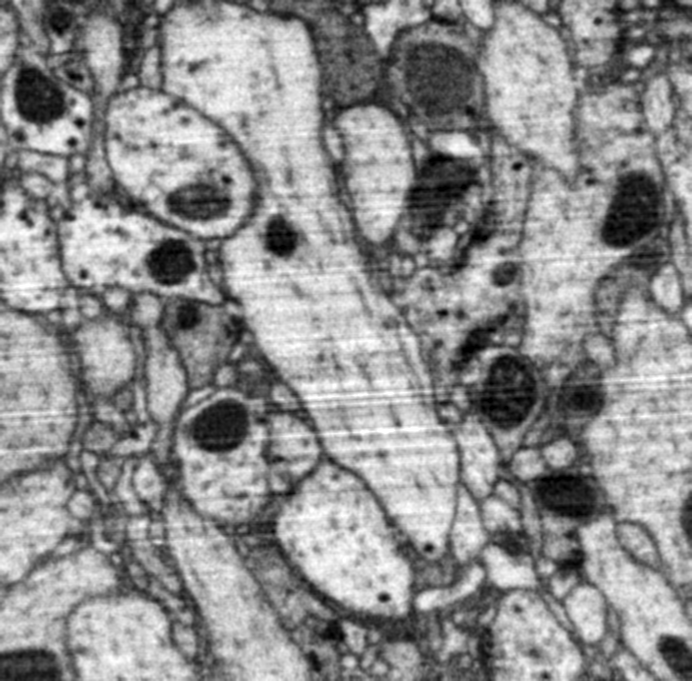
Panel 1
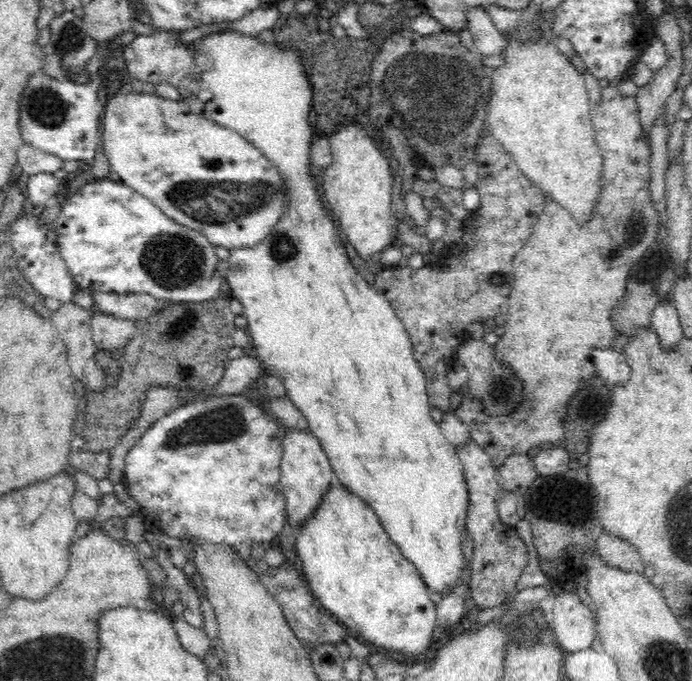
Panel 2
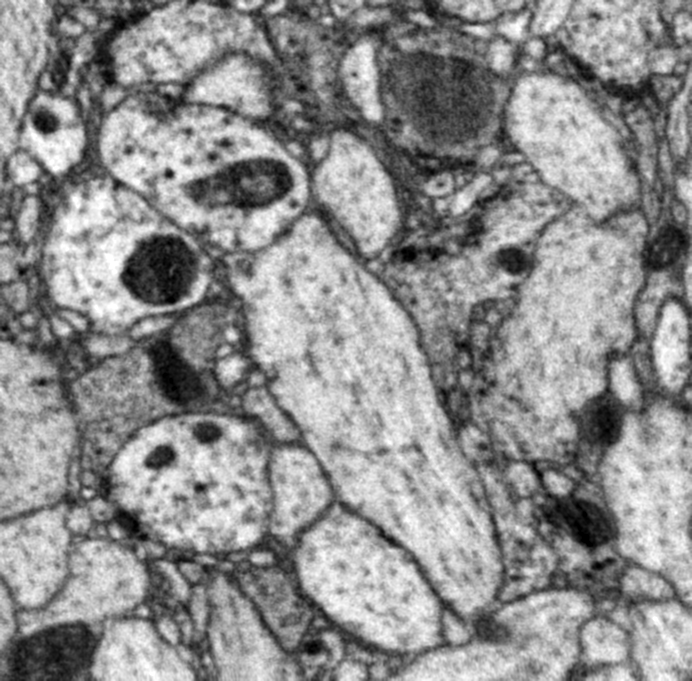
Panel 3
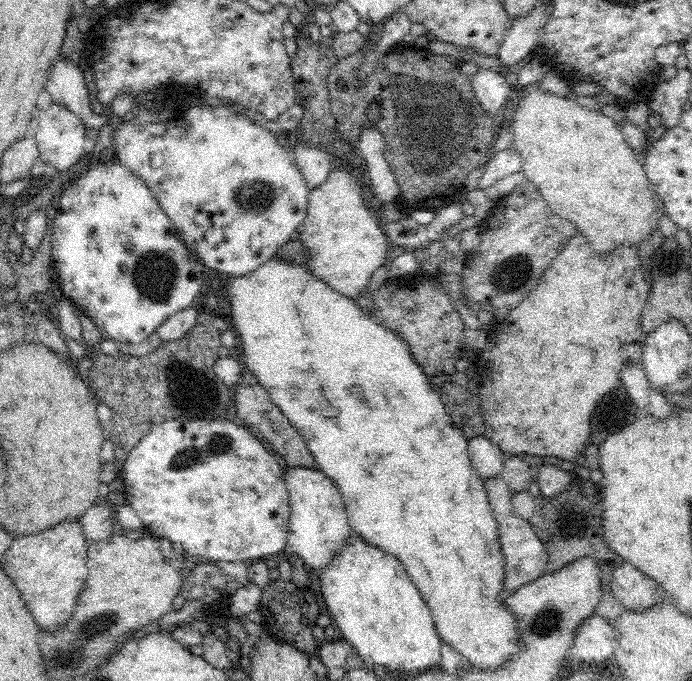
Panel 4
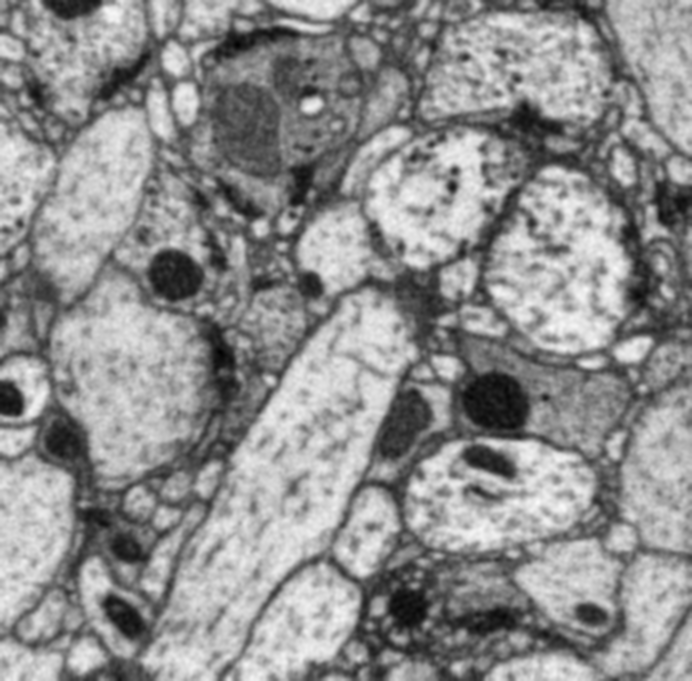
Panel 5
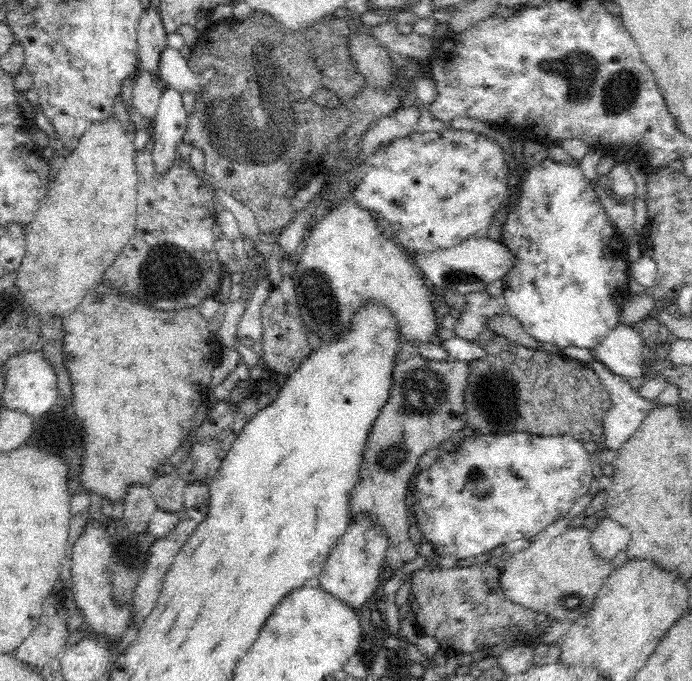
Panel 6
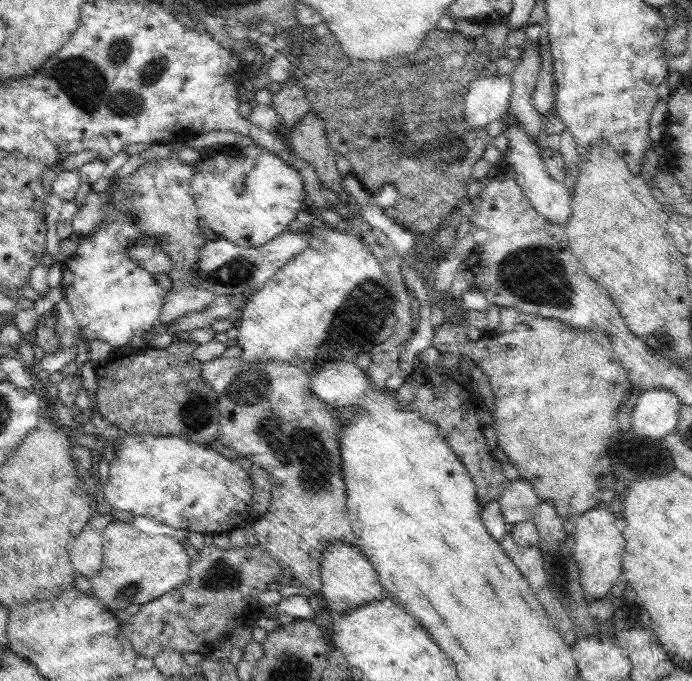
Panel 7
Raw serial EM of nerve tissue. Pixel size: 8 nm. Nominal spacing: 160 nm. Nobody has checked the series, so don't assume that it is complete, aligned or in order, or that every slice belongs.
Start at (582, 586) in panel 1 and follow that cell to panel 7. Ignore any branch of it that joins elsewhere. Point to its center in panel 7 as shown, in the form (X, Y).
(603, 663)

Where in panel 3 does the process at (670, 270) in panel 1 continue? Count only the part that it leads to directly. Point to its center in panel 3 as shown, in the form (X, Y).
(671, 350)

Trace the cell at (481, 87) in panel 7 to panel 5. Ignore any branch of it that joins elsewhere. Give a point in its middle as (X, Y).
(174, 62)

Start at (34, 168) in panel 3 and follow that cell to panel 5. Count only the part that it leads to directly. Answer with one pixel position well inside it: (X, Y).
(684, 172)

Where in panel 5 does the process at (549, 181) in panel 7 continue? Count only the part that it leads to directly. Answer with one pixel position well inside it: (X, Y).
(185, 95)

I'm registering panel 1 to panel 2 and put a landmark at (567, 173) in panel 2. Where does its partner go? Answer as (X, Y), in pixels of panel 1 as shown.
(568, 165)

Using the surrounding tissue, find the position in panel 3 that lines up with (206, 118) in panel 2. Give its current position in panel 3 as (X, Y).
(198, 106)

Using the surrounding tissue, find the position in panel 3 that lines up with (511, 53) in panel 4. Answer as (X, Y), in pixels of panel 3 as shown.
(526, 45)

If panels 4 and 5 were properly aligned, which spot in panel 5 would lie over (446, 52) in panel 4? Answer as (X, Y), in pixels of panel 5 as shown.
(233, 37)

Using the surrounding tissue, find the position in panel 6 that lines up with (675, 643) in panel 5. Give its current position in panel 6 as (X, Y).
(668, 633)

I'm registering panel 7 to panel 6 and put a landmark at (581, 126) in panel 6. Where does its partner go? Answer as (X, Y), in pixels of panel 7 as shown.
(115, 123)

